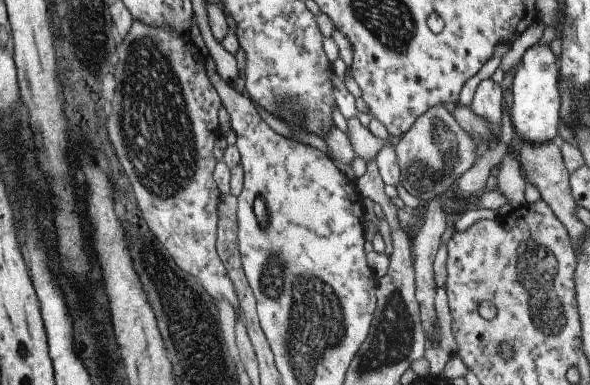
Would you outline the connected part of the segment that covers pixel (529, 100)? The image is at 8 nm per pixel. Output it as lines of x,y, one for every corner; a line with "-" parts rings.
537,42
529,47
521,58
512,83
513,106
511,106
512,126
521,141
543,144
557,140
561,118
561,96
559,96
559,67
557,57
550,44

